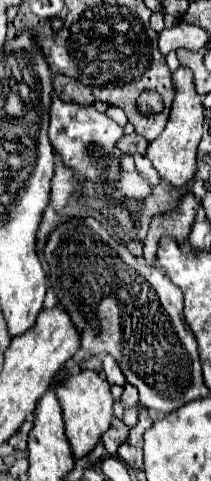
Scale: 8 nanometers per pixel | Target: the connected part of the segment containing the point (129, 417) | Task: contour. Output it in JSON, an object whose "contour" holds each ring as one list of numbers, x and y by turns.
{"contour":[[137,402,133,408,127,408,127,410,125,410,125,414,123,414,123,418,121,418,121,420,123,420,123,424,125,424,125,426,129,426,129,428,133,428,133,426,137,424,137,416,139,416,139,410,141,410,141,408,143,408,143,404,141,404,141,402]]}

